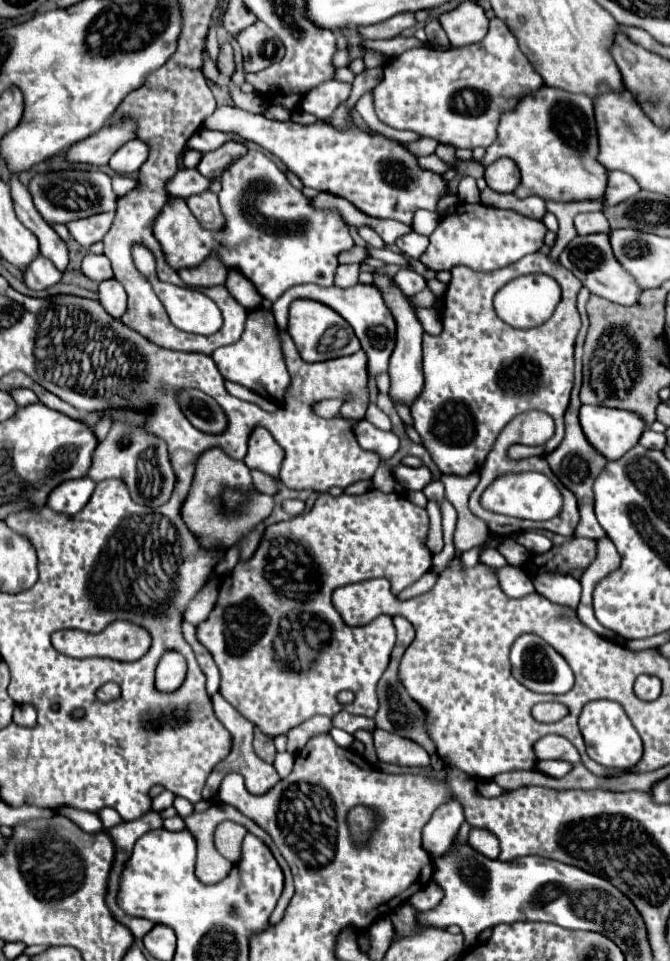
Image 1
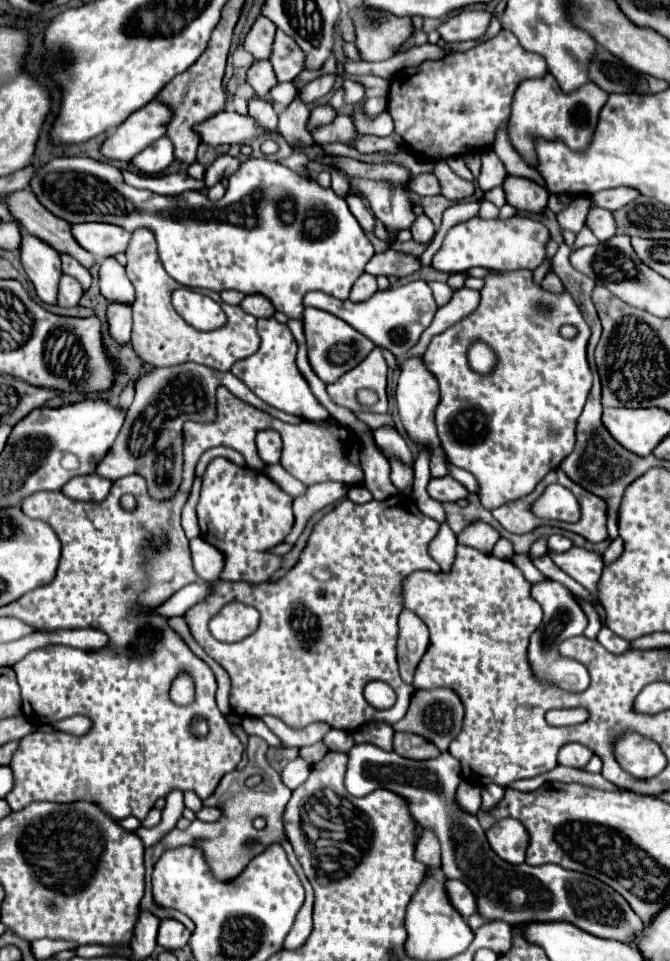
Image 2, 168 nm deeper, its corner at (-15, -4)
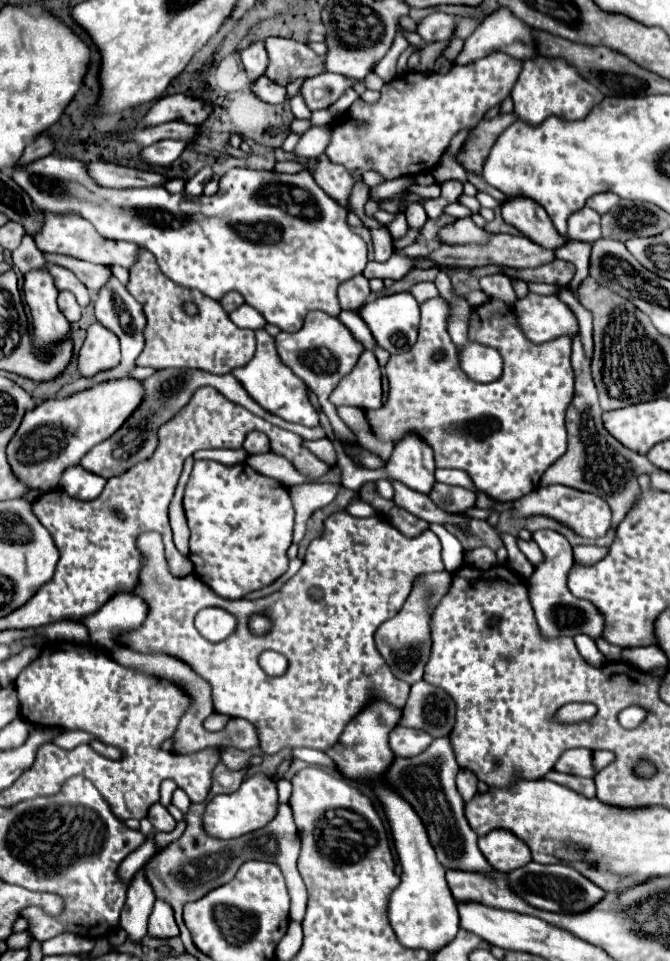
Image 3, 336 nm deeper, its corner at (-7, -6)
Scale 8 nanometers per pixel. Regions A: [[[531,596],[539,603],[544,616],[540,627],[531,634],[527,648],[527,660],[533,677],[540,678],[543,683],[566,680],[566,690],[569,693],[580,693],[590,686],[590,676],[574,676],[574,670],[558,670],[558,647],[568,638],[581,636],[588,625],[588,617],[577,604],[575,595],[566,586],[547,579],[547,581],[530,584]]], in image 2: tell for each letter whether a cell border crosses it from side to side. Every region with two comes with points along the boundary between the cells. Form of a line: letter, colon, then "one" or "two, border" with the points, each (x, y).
A: one

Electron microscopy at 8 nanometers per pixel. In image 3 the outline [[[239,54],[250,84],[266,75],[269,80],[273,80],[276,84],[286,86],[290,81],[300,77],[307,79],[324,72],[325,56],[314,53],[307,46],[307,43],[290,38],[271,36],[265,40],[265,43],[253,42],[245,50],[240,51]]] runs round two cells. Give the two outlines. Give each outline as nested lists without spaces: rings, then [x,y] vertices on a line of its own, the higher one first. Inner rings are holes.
[[[271,36],[265,40],[265,48],[269,59],[265,75],[280,86],[324,72],[325,56],[314,53],[307,43]]]
[[[253,42],[245,50],[240,51],[239,54],[250,84],[255,83],[256,80],[265,75],[269,64],[265,43]]]

